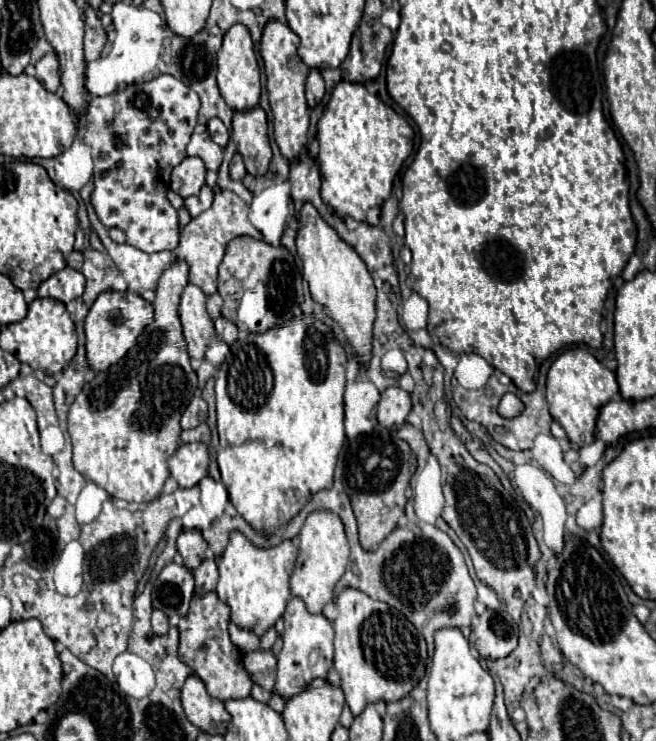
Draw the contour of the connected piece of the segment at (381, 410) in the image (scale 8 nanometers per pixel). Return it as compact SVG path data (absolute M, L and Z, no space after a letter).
M391 386L381 394L377 404L377 420L387 430L399 430L409 416L411 396L399 386Z

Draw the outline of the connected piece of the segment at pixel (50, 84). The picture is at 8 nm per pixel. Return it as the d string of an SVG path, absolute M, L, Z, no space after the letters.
M49 52L45 54L37 64L37 80L49 90L49 92L57 92L59 84L61 84L61 78L59 78L59 60L57 60L57 54L55 52Z

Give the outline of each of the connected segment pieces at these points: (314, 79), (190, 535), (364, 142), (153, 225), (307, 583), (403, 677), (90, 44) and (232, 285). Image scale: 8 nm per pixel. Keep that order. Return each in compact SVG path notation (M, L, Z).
M311 70L307 76L307 104L309 104L309 108L315 108L323 96L325 96L325 84L321 80L321 74L319 74L319 70Z
M183 530L179 534L179 538L177 538L177 550L179 550L183 560L187 560L189 556L199 556L203 560L205 552L207 552L207 542L201 536L201 532L197 532L197 530Z
M341 82L331 94L331 100L325 108L323 118L317 124L317 140L319 140L319 170L321 170L321 198L329 204L341 218L349 216L357 222L365 222L369 208L379 208L389 196L393 178L403 166L403 160L411 154L413 128L409 122L389 108L379 96L367 92L363 84Z
M161 74L157 78L153 78L151 82L143 82L143 84L131 84L127 86L125 90L121 92L115 92L115 94L109 94L109 96L101 96L101 98L91 98L89 106L87 106L87 112L85 116L81 118L81 138L83 142L91 148L91 158L93 158L93 164L95 164L95 174L93 174L93 184L95 184L95 190L91 194L91 204L99 216L99 220L107 226L107 228L121 228L127 236L127 242L143 252L161 252L161 250L173 250L177 248L177 240L179 240L179 216L177 216L177 210L171 206L171 202L167 200L167 190L169 190L169 176L171 176L171 170L187 156L185 154L185 148L189 144L189 138L193 134L193 128L197 124L197 112L199 112L199 96L189 88L185 86L181 80L173 78L171 74Z
M317 510L307 516L299 532L299 556L291 576L291 592L301 598L311 614L321 614L323 606L333 600L333 590L349 562L349 544L339 516L329 510Z
M347 588L335 602L339 608L339 616L333 622L335 670L341 676L341 688L353 716L359 716L367 704L375 704L379 700L397 702L405 698L425 676L425 638L401 612L359 590Z
M85 6L85 58L97 60L107 42L107 34L101 26L97 12L91 6Z
M249 236L229 242L219 266L219 294L225 302L221 314L247 332L267 332L301 316L303 288L295 258L285 246L269 246Z

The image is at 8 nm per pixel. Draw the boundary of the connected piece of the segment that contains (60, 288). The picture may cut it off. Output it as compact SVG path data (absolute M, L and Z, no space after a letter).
M63 268L59 272L55 272L51 278L47 278L39 288L37 294L39 298L53 298L59 300L63 304L75 300L81 296L85 288L85 276L81 276L79 270L73 268Z

